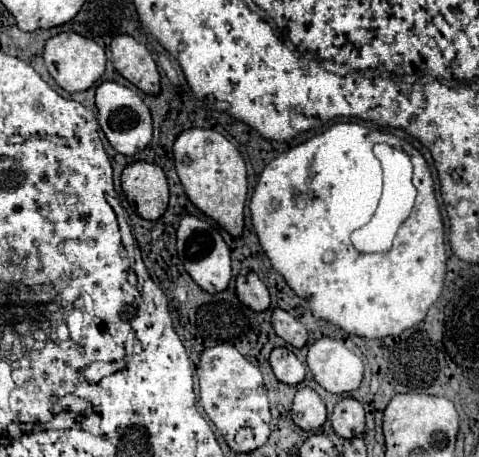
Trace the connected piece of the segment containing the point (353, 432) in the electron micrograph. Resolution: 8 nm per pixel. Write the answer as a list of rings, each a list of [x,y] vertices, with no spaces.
[[[344,398],[334,406],[332,412],[332,428],[336,432],[336,436],[344,438],[344,440],[352,440],[362,436],[364,432],[364,424],[366,424],[366,416],[364,416],[364,408],[358,400],[354,398]]]

